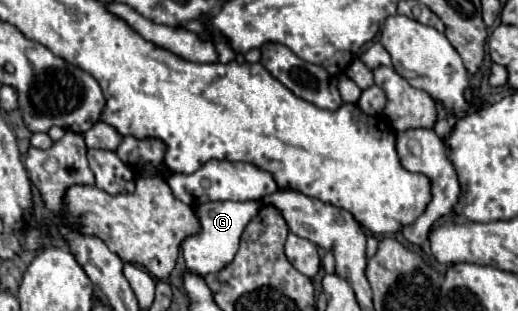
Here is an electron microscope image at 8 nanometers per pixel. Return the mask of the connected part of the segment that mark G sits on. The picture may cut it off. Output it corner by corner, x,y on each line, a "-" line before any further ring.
231,200
207,202
207,204
197,206
195,212
201,222
201,232
185,238
185,242
181,246
187,268
199,276
207,276
207,274
213,274
213,272
219,272
221,268
225,268
237,254
239,238
241,238
245,226
251,222
251,218
259,212
259,206
261,206
259,202
231,202

